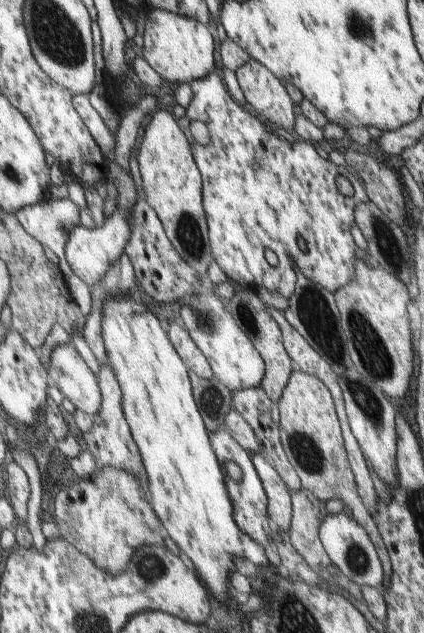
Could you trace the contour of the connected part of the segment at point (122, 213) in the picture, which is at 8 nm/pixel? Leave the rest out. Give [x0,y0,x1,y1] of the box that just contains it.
[66,158,139,289]

